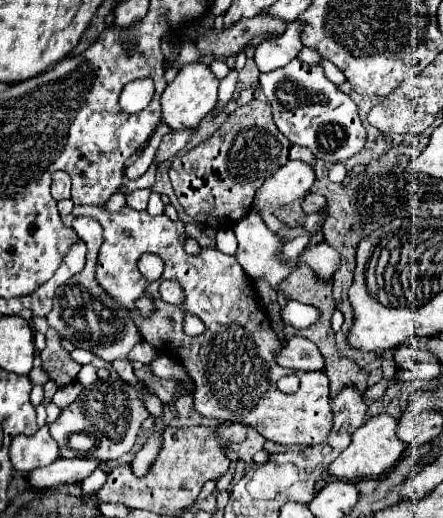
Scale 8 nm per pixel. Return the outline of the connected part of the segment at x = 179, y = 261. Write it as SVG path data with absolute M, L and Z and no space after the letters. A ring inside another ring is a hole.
M74 205L72 214L94 217L102 225L104 241L96 263L98 285L130 311L142 339L158 353L182 363L196 383L194 407L200 415L218 419L220 423L232 421L252 425L262 437L280 445L312 447L328 439L334 425L328 377L292 371L276 363L282 343L270 325L252 279L244 275L234 255L226 255L216 247L202 247L198 255L186 253L184 243L188 233L184 223L172 221L164 213L152 217L148 211L136 211L128 205L118 213L108 213L92 205ZM146 251L164 261L164 273L154 283L146 283L136 265ZM168 279L176 279L184 291L186 299L180 307L160 297L158 287ZM144 291L148 291L156 303L156 313L148 319L142 319L134 309L134 299ZM186 313L196 315L204 323L206 331L202 335L190 337L184 333ZM292 373L298 375L300 389L292 395L280 393L276 381Z

